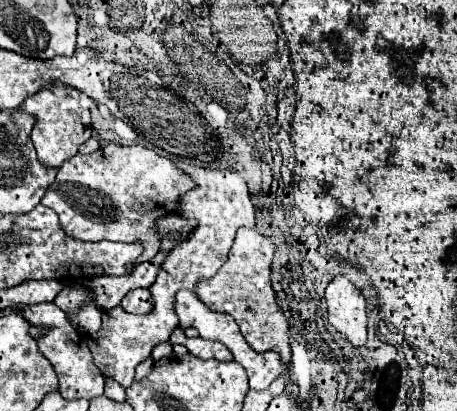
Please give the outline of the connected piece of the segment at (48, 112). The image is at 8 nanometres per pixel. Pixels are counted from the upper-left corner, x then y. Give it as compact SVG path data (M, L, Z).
M40 89L40 93L34 93L32 97L28 97L28 101L24 101L24 105L20 105L20 109L16 109L16 111L26 111L32 117L36 117L30 137L34 141L34 149L36 149L38 161L42 165L58 167L66 159L74 157L78 153L78 147L84 141L88 141L92 135L90 111L82 109L78 105L78 101L70 95L58 99L58 95L54 95L50 89Z

